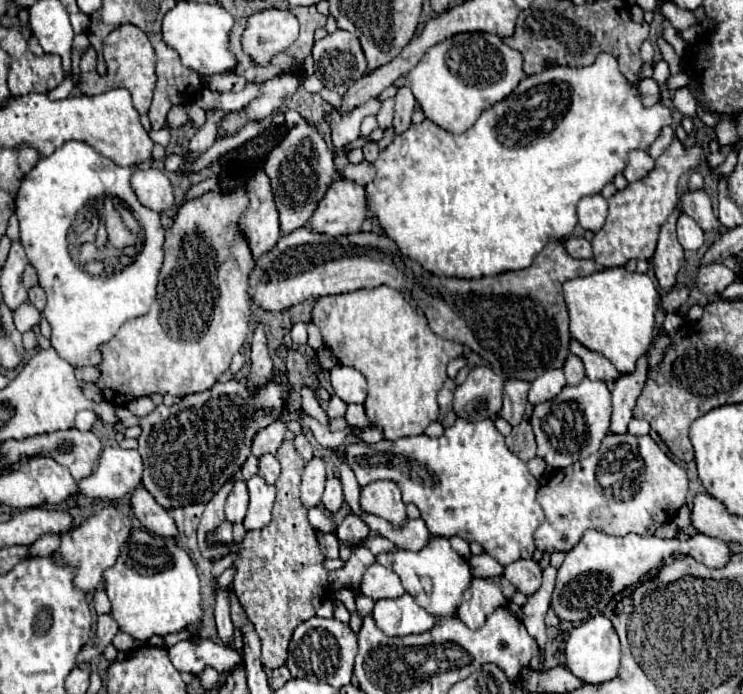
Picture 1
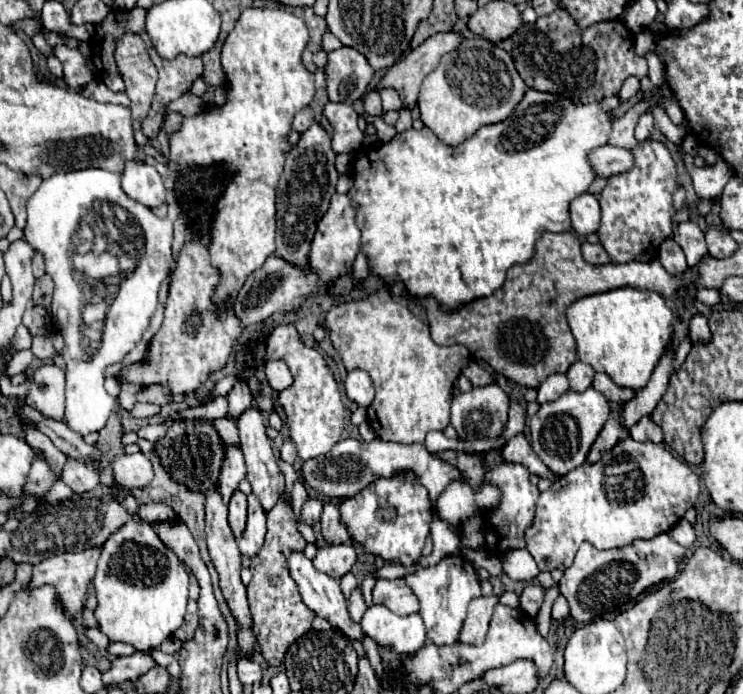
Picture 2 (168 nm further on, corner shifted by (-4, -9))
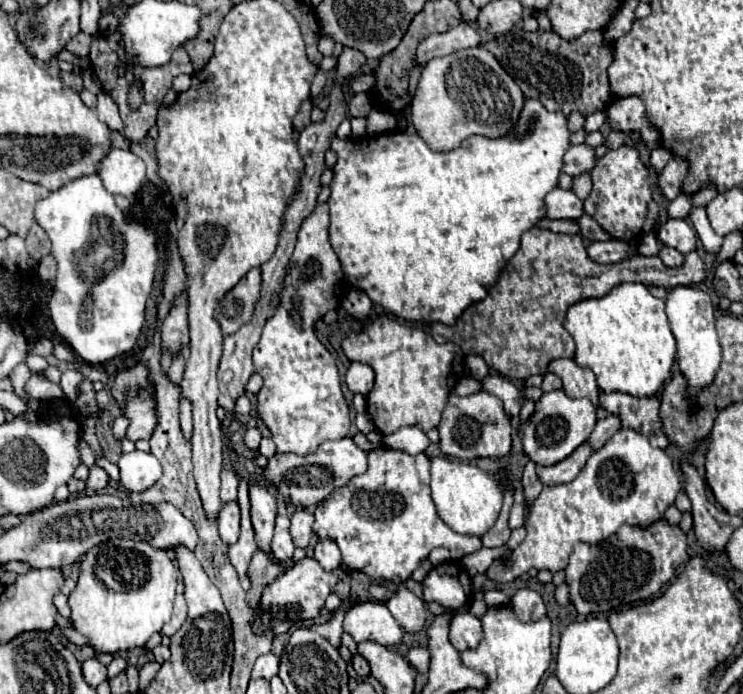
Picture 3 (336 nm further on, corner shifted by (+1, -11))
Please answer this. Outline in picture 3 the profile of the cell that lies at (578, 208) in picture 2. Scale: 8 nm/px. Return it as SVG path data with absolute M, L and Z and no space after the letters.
M555 187L545 197L545 211L549 219L579 219L583 213L583 201L573 191Z

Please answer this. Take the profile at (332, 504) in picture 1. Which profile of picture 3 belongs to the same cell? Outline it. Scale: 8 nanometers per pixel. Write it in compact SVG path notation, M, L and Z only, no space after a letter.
M331 539L319 541L315 545L315 555L313 557L319 561L319 565L325 571L335 571L335 569L341 567L341 551L339 551L339 547Z

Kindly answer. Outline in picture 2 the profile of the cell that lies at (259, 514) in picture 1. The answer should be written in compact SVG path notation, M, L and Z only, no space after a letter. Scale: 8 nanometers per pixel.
M250 493L248 495L248 523L246 523L242 539L238 541L240 553L254 557L262 549L264 537L266 537L266 511L262 509L260 499L254 493Z

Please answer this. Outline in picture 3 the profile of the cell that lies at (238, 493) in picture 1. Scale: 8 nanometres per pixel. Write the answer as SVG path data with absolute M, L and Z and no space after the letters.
M237 501L225 503L219 511L219 537L223 539L223 543L233 545L237 543L239 537L239 505Z

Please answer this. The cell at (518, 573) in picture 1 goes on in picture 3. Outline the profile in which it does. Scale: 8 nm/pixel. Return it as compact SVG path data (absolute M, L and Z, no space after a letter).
M519 589L511 597L511 609L517 615L517 619L523 623L537 621L545 615L545 605L543 605L541 595L531 589Z

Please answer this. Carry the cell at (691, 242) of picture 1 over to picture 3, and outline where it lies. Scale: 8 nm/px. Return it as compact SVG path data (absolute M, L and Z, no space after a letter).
M667 219L659 225L657 239L667 247L675 247L681 253L689 253L695 249L697 233L687 219Z

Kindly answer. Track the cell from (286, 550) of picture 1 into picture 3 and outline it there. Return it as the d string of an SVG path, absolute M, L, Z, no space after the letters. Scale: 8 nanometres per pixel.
M257 551L257 555L253 557L251 561L251 567L249 567L249 579L251 579L251 589L247 593L247 599L251 603L251 607L255 609L257 603L259 603L259 595L263 591L263 587L267 583L271 583L275 577L279 577L283 571L271 561L271 557L263 555L263 551Z

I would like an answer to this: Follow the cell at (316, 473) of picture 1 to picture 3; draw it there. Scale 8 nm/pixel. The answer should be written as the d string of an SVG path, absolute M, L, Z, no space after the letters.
M297 509L291 517L291 537L295 547L307 547L309 539L313 535L313 513L309 509Z

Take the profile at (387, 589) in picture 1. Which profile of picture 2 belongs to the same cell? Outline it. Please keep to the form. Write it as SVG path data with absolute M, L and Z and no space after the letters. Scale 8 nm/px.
M378 579L372 591L374 604L385 605L396 615L408 615L418 611L418 599L404 579Z

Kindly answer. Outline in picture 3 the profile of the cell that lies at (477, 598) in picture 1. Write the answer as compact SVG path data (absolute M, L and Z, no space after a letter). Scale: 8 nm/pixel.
M465 611L465 613L453 615L451 625L449 625L449 641L457 651L475 649L481 637L483 637L481 621L473 613Z

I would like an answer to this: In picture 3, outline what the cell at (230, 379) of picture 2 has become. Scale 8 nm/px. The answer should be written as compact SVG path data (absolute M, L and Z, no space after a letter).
M183 399L183 403L181 403L181 429L183 429L185 437L191 439L193 419L191 419L191 403L187 403L187 399Z

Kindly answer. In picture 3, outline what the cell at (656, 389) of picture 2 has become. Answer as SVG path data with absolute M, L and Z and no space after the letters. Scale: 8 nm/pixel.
M607 415L605 419L597 421L597 425L595 425L593 433L589 435L589 439L587 439L589 447L591 447L593 451L601 449L601 447L611 439L611 435L615 435L615 431L619 431L619 429L621 429L619 419L617 419L615 415Z

